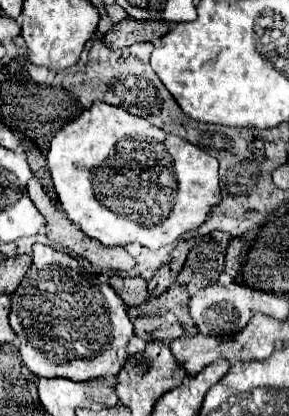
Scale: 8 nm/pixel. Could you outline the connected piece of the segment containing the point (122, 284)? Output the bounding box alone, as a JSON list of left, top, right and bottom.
[109,276,149,306]

